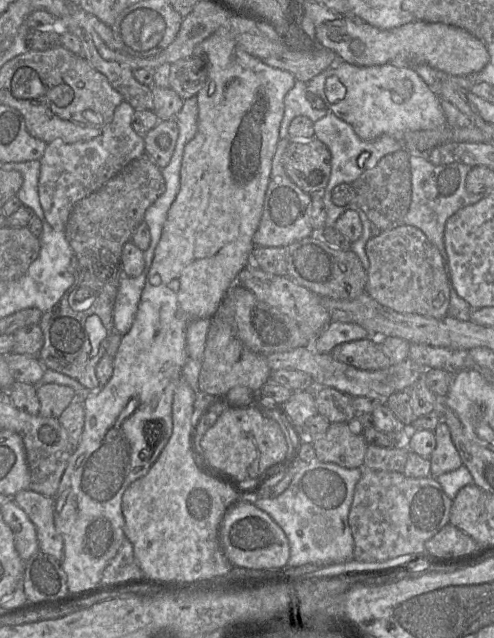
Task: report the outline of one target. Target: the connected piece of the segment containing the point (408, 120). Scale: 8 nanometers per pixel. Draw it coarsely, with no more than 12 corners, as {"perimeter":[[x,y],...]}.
{"perimeter":[[339,61],[306,84],[359,138],[448,125],[413,66]]}

